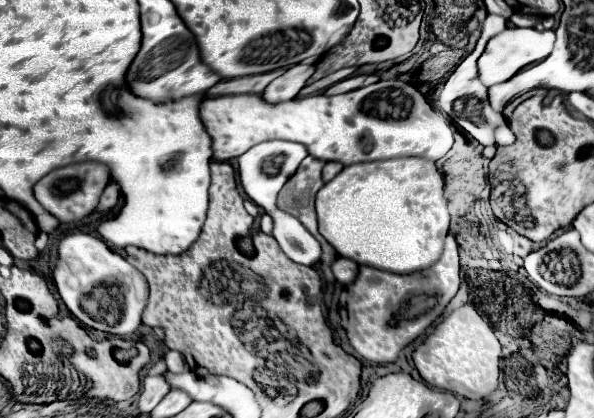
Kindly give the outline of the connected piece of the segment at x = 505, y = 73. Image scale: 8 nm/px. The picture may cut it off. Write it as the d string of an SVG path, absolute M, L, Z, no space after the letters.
M507 27L503 33L495 35L483 55L479 57L479 79L485 87L493 87L497 83L509 81L517 71L527 67L529 63L543 61L555 43L555 33L553 31L537 31L537 29L519 29L519 27Z

